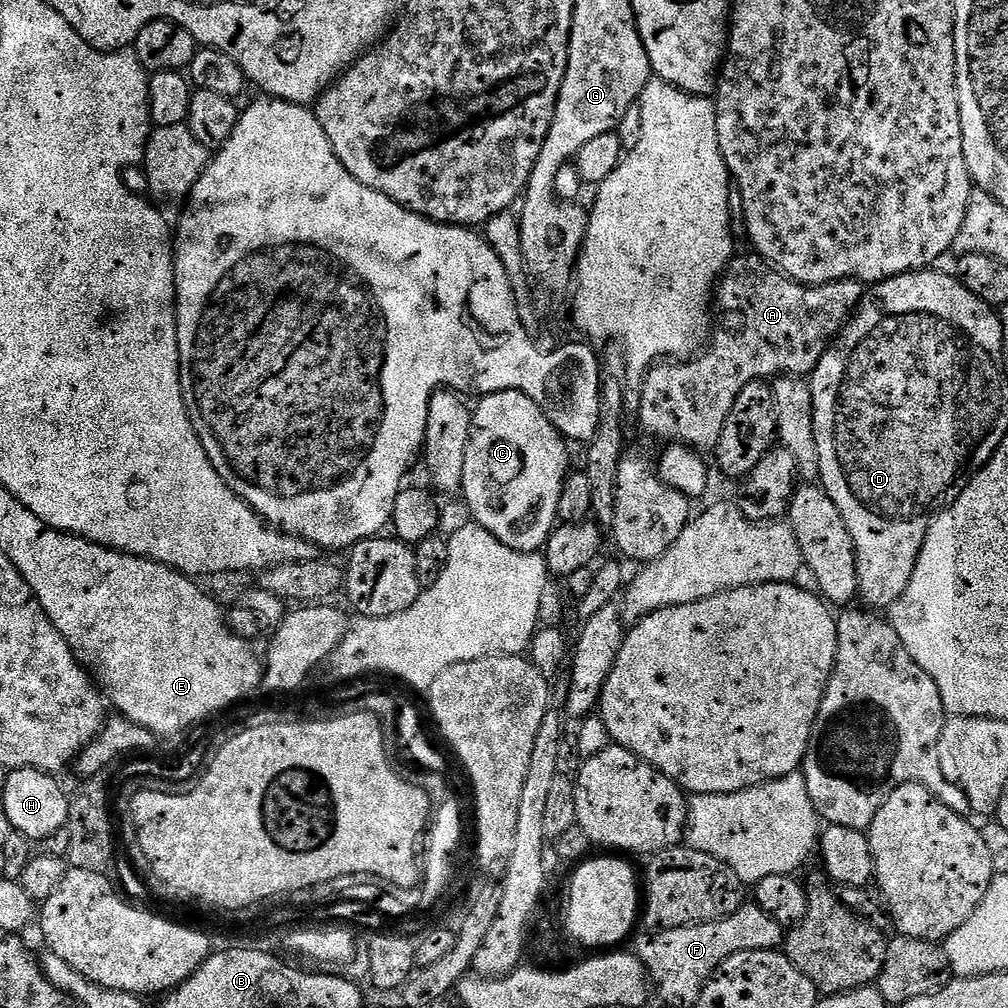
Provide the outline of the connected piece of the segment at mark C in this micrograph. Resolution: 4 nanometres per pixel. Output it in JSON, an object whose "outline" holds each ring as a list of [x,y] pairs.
{"outline":[[[502,392],[485,396],[474,408],[474,427],[468,447],[462,455],[462,500],[468,505],[475,523],[489,531],[510,550],[539,553],[547,545],[558,524],[558,502],[562,498],[564,479],[570,471],[568,448],[564,436],[548,420],[545,411],[523,392]]]}

